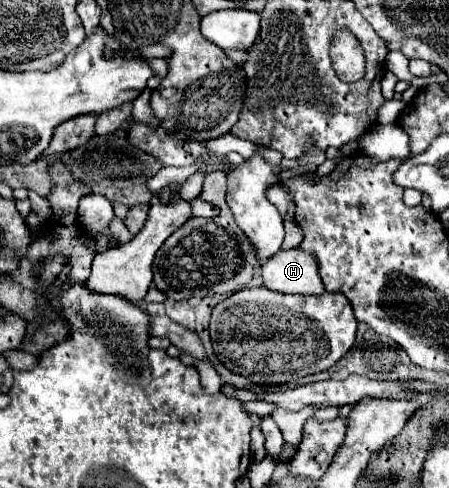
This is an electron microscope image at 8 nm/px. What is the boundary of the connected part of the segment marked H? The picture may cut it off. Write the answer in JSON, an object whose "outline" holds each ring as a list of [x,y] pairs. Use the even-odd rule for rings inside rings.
{"outline":[[[301,247],[279,251],[277,255],[269,257],[261,271],[265,287],[279,293],[321,295],[325,291],[315,257]]]}

